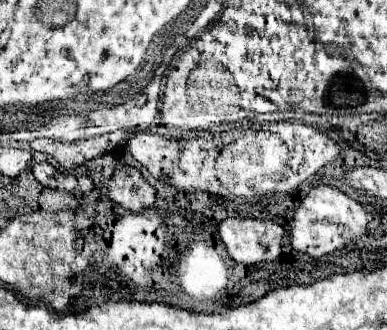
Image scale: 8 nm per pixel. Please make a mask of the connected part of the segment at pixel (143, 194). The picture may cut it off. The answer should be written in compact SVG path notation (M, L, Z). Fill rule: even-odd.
M125 166L125 168L113 172L113 176L109 180L109 196L117 204L121 204L133 212L141 212L141 210L153 206L153 202L157 200L155 188L133 166Z

